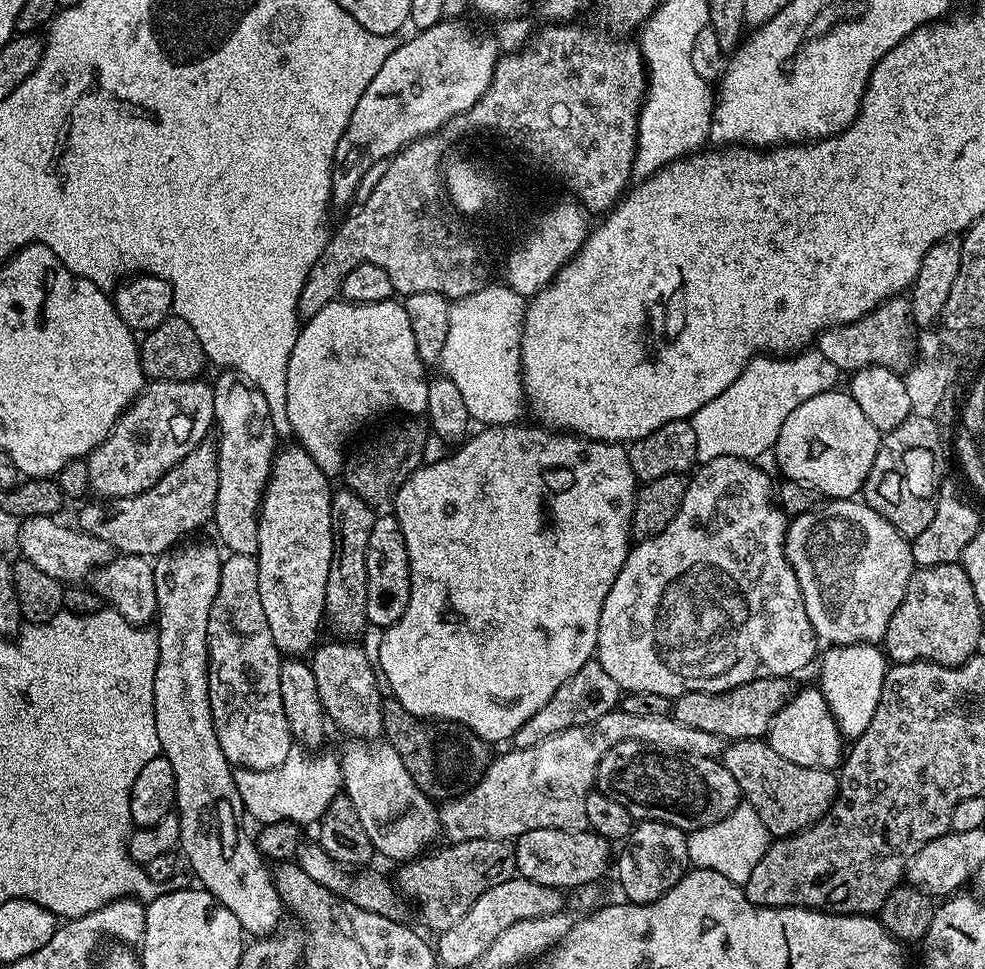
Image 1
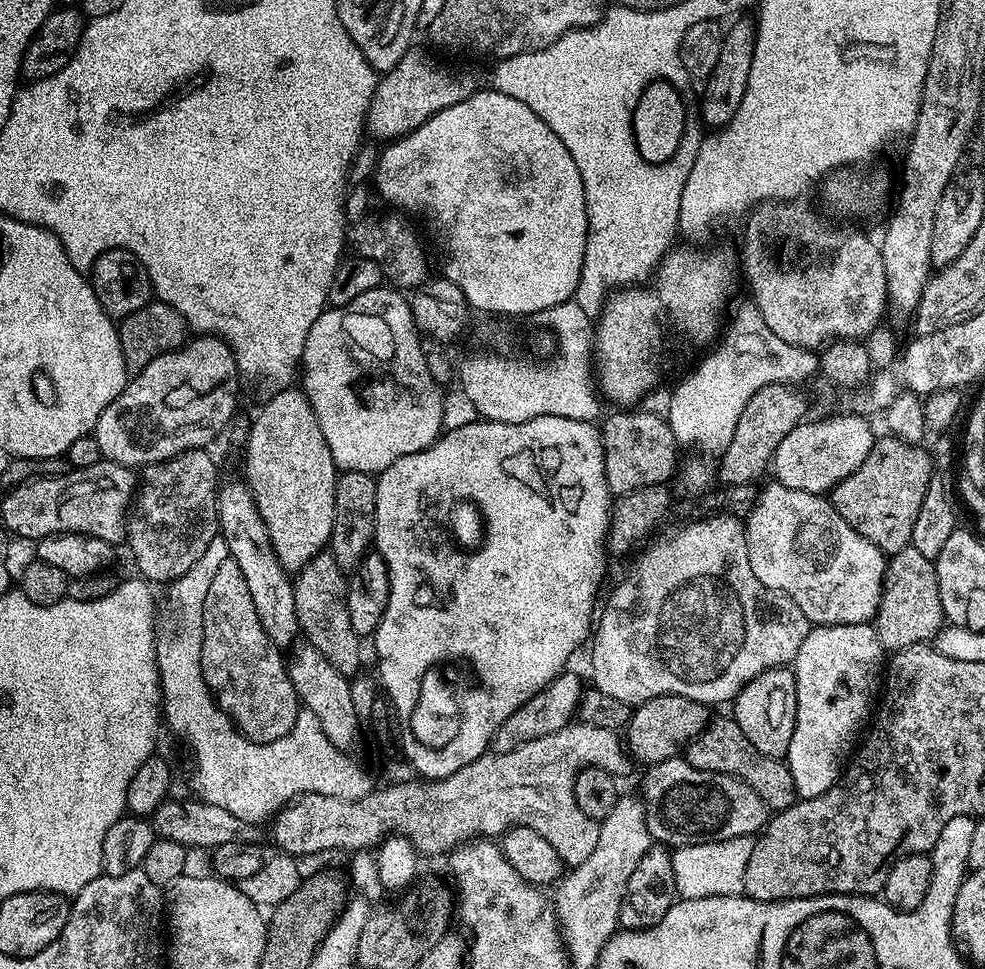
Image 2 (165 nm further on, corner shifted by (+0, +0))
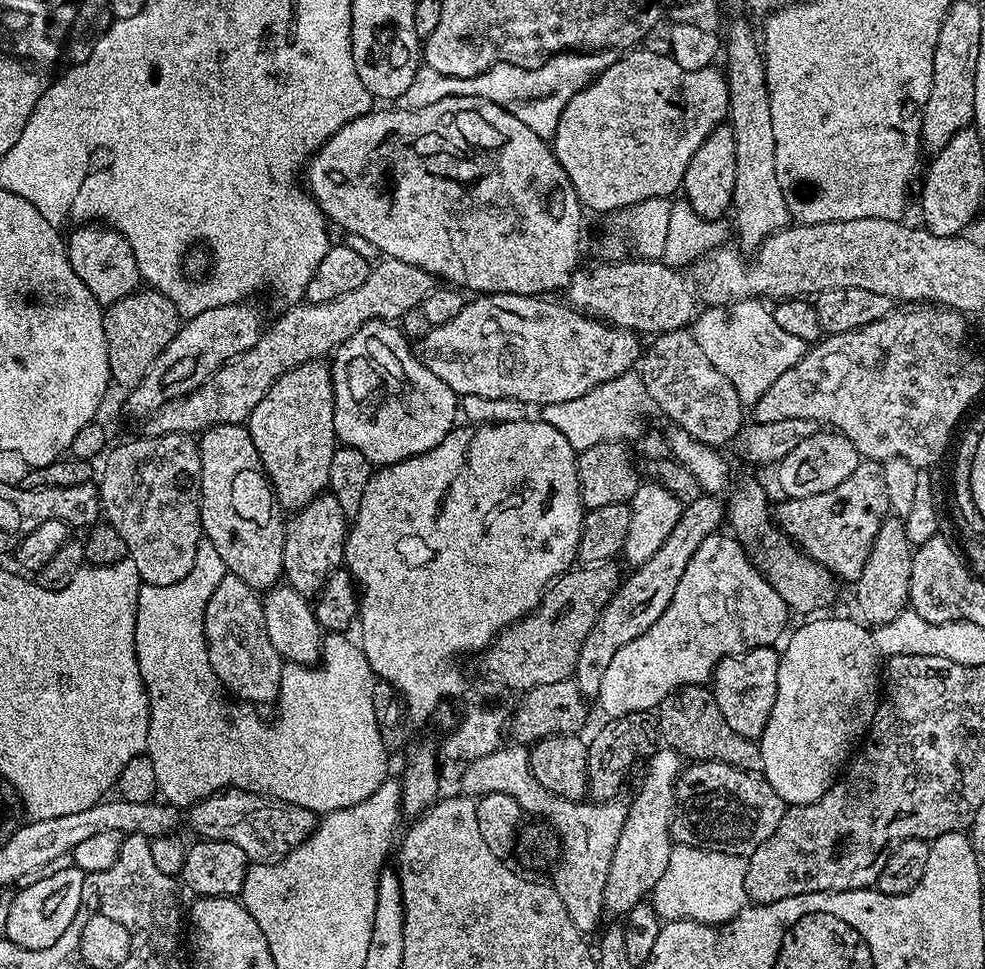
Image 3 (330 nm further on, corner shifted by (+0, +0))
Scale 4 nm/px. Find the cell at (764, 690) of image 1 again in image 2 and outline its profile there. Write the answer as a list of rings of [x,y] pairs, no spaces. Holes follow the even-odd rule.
[[[659,696],[631,709],[626,725],[626,752],[643,766],[679,757],[710,719],[710,708],[685,696]]]

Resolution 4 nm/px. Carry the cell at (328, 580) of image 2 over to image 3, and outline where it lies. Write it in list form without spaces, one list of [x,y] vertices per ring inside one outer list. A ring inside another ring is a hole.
[[[325,490],[313,498],[309,504],[295,509],[287,517],[284,526],[284,574],[287,587],[298,590],[298,594],[312,598],[321,590],[331,572],[336,571],[344,562],[344,539],[348,536],[350,518],[342,510],[338,498]]]

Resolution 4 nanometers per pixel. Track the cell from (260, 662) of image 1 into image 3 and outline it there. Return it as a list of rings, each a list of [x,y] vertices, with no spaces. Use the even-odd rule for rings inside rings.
[[[225,574],[222,582],[214,586],[210,594],[210,602],[206,602],[204,611],[204,633],[210,654],[210,666],[214,666],[214,674],[220,683],[237,701],[253,706],[259,704],[275,705],[280,697],[280,683],[285,661],[281,660],[278,650],[270,642],[270,634],[266,634],[266,618],[264,617],[264,602],[257,589],[246,586],[242,578]]]

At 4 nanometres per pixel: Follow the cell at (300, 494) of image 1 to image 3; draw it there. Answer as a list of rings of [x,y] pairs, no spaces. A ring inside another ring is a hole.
[[[311,360],[282,374],[266,398],[254,406],[246,427],[281,509],[295,510],[309,504],[327,489],[330,461],[338,447],[331,367],[324,360]]]

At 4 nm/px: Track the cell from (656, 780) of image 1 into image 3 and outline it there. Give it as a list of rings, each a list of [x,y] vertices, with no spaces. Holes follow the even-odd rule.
[[[692,762],[676,781],[672,838],[676,844],[747,858],[778,830],[785,811],[784,800],[763,775],[743,772],[729,764]]]

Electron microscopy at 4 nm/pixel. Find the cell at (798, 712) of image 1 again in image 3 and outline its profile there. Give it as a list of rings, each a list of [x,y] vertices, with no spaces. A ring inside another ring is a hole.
[[[775,647],[750,648],[735,656],[727,656],[717,664],[712,674],[710,690],[722,710],[722,718],[734,734],[742,734],[748,740],[759,741],[770,722],[774,710],[774,698],[778,694],[778,666],[780,652]]]

